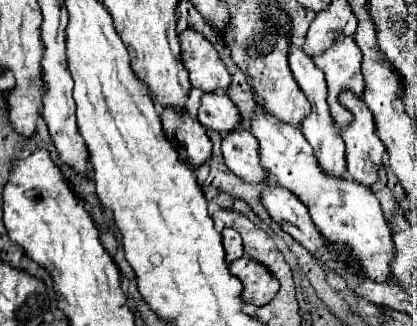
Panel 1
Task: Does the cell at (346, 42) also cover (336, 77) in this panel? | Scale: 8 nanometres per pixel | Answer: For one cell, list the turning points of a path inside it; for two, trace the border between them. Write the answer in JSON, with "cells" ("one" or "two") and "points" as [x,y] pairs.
{"cells":"one","points":[[342,76]]}

